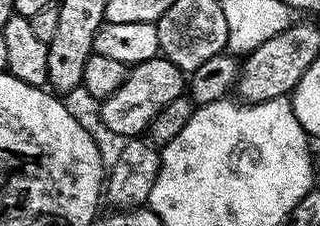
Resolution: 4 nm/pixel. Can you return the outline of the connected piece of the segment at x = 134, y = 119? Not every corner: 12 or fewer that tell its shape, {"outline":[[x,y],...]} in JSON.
{"outline":[[163,57],[135,63],[101,100],[114,135],[141,136],[183,95],[187,76]]}

